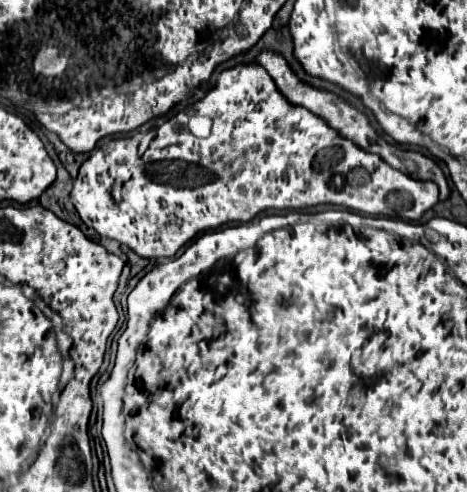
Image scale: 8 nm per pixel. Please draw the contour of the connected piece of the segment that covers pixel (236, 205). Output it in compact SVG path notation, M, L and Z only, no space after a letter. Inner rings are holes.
M257 63L235 65L233 69L223 71L219 81L217 81L217 85L199 103L193 103L193 105L185 107L183 111L179 111L177 115L165 119L161 125L157 125L153 129L153 139L151 139L151 143L149 143L149 147L147 147L147 151L143 155L139 155L139 145L141 145L141 139L137 141L135 135L123 137L123 139L107 139L81 165L79 175L75 179L75 185L73 185L73 191L71 191L71 201L73 201L79 217L83 219L83 223L87 227L93 227L101 237L109 237L109 239L119 241L121 245L127 245L139 257L147 257L147 259L175 257L177 251L185 243L195 239L199 233L205 233L209 229L217 229L219 225L229 223L229 221L247 223L247 221L251 221L253 217L257 217L259 213L263 213L267 209L279 209L281 211L281 209L305 209L305 207L313 207L313 205L337 205L337 207L347 207L351 211L359 211L359 213L365 213L365 215L383 215L383 217L401 217L401 219L409 219L409 221L419 221L423 217L423 213L429 211L439 201L439 189L437 189L435 183L431 183L431 181L415 181L409 175L405 175L405 173L401 173L401 171L397 171L393 167L387 167L387 163L383 163L383 159L379 159L379 155L371 155L371 153L355 147L355 143L351 143L349 139L343 139L341 135L337 135L327 123L323 123L323 119L319 119L311 111L287 103L287 99L283 99L283 95L279 93L275 83L267 75L267 71L263 71L263 67L257 65ZM195 115L205 115L205 117L213 119L213 129L211 129L211 135L207 139L199 139L199 137L191 135L187 125L189 125L189 119L195 117ZM119 177L125 179L125 191L123 191L123 201L115 203L113 197L111 197L111 189L113 189L113 183Z

